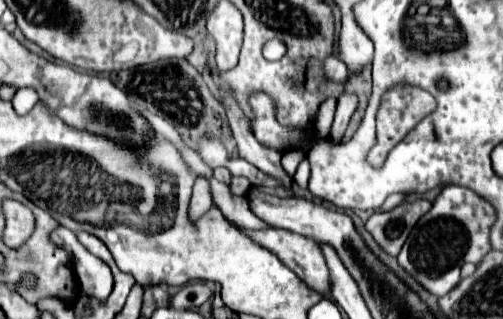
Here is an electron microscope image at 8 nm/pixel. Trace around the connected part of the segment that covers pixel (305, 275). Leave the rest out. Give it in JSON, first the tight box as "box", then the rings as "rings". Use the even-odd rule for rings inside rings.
{"box":[244,228,330,296],"rings":[[[268,228],[260,232],[244,230],[256,244],[272,250],[290,270],[296,272],[312,290],[322,296],[330,296],[330,274],[326,268],[326,260],[322,260],[322,250],[310,238]]]}

